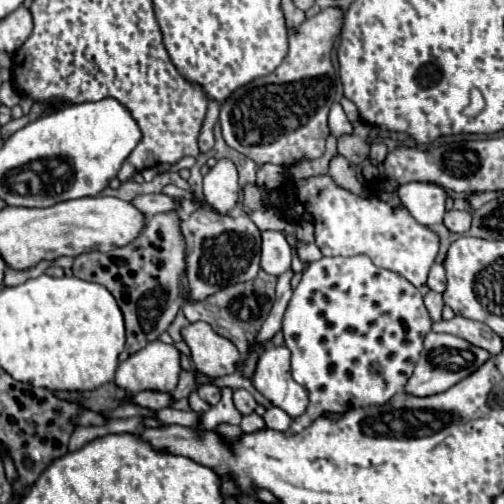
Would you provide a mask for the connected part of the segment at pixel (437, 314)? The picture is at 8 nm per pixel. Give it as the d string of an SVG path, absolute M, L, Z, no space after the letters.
M429 291L425 295L425 307L429 309L429 315L433 321L441 319L441 309L443 309L443 297L437 291Z

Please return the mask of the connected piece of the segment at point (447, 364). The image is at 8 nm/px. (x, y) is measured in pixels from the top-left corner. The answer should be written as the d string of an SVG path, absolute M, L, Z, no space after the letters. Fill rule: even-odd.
M429 333L425 337L425 347L423 353L415 365L415 373L411 375L409 383L405 385L405 393L417 395L417 397L429 397L429 395L437 395L447 391L449 387L453 387L455 383L459 383L461 379L469 377L471 373L475 373L487 359L491 357L489 351L471 345L469 341L455 337L455 335L447 335L447 333Z

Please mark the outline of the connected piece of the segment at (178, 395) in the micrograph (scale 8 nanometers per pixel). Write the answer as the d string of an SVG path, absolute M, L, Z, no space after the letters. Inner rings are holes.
M183 371L183 373L181 373L181 379L179 379L177 389L171 393L171 399L173 399L173 401L179 401L179 399L187 397L193 389L195 389L195 377L193 377L193 373Z

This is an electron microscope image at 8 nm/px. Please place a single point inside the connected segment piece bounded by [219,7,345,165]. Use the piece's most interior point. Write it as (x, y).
(280, 118)

